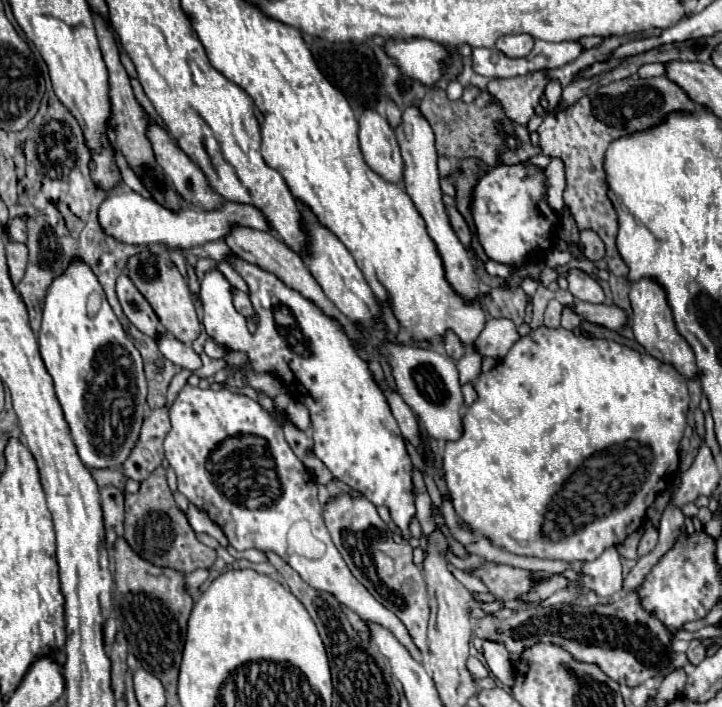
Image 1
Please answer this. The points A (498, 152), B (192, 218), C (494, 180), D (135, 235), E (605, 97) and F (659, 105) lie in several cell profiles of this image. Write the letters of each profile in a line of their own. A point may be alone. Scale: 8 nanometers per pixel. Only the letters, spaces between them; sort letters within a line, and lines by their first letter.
A
B D
C
E F

